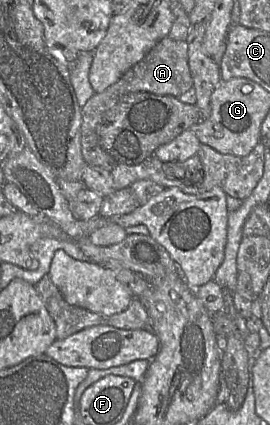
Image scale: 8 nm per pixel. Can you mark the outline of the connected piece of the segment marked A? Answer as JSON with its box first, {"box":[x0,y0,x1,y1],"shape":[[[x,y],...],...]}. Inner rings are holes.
{"box":[81,36,193,172],"shape":[[[169,36],[161,39],[146,56],[130,68],[117,82],[101,93],[94,95],[81,107],[81,151],[85,163],[111,172],[118,164],[115,159],[99,145],[97,126],[106,110],[118,99],[131,92],[149,92],[156,95],[179,97],[193,87],[193,78],[188,62],[187,41],[177,41]]]}

